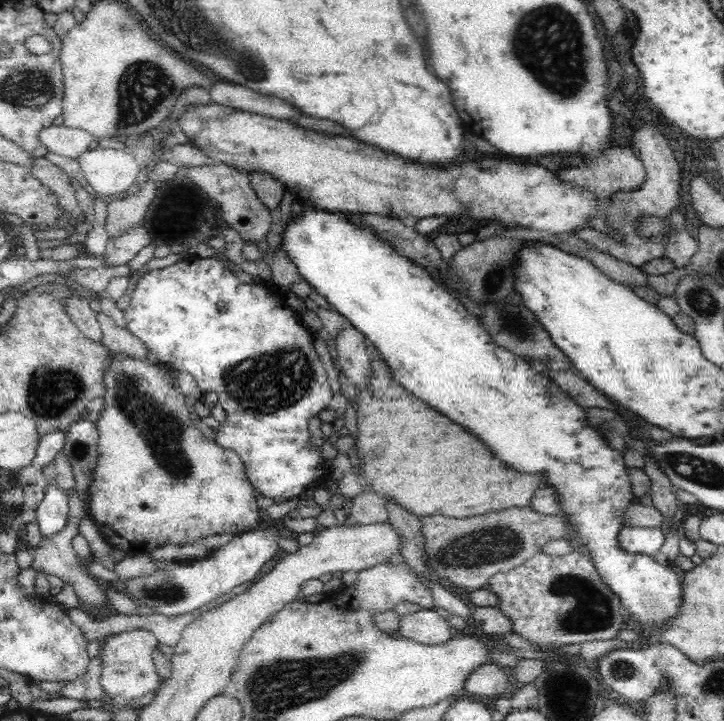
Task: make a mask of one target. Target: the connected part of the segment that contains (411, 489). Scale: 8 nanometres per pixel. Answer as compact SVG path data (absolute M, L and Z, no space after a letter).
M372 359L372 372L370 372L372 380L367 386L367 390L363 393L360 390L355 400L357 410L358 421L358 436L354 440L354 446L356 446L356 452L358 452L359 465L358 468L362 469L362 472L368 478L370 478L370 484L374 488L373 493L379 495L382 499L393 505L400 506L402 509L407 510L409 513L415 514L417 517L425 517L440 513L448 518L468 518L472 515L486 514L490 510L503 511L512 507L529 507L530 500L536 490L539 490L543 484L543 478L540 478L538 474L516 474L514 470L508 470L506 466L500 466L500 462L496 462L496 458L492 458L492 454L488 454L488 450L484 450L484 444L476 438L472 438L472 434L468 434L462 426L456 426L454 422L448 422L448 418L444 418L442 414L436 414L436 410L432 410L431 406L428 406L426 402L420 398L414 397L410 392L407 392L401 385L394 384L392 372L382 359Z

